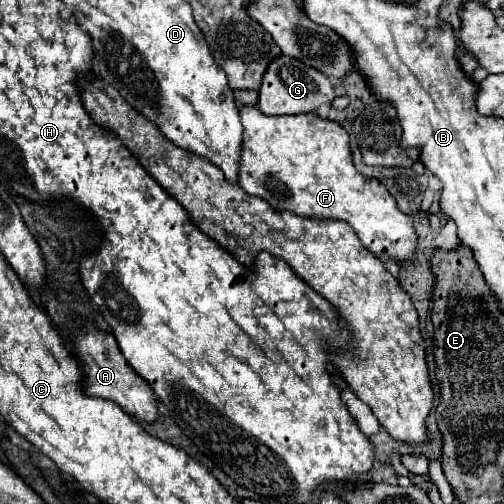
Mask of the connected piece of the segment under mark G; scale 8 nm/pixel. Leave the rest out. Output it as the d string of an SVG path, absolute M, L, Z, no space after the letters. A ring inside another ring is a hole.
M279 57L273 61L263 77L263 85L259 89L259 109L265 115L299 115L299 113L313 113L325 103L333 103L335 93L329 79L317 69L291 59Z

